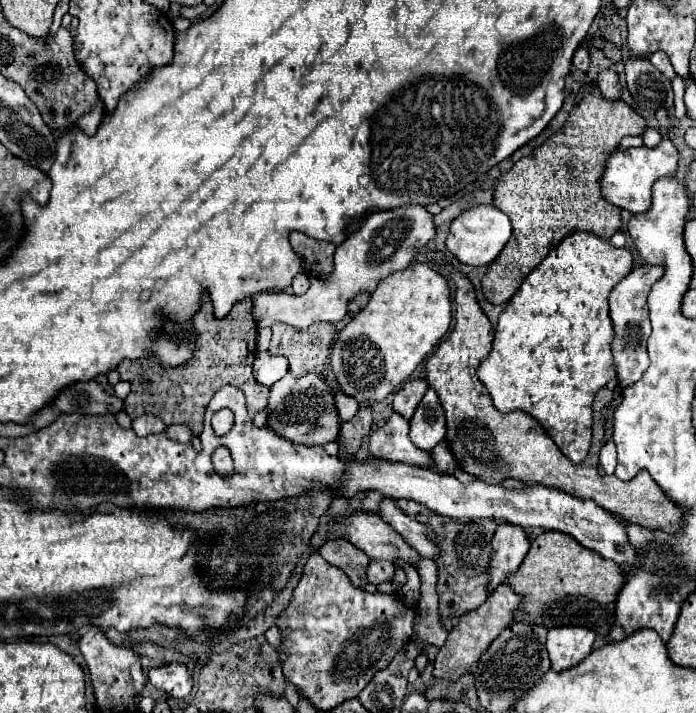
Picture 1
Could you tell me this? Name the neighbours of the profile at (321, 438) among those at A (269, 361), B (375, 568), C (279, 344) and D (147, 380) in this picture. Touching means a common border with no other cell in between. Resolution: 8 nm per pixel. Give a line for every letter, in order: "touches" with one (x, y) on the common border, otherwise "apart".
A: touches (279, 378)
B: apart
C: touches (307, 372)
D: touches (267, 398)

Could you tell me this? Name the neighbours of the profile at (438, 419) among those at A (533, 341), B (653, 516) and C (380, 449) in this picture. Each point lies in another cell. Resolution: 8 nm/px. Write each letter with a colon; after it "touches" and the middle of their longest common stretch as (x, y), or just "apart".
A: apart
B: touches (442, 408)
C: touches (413, 442)

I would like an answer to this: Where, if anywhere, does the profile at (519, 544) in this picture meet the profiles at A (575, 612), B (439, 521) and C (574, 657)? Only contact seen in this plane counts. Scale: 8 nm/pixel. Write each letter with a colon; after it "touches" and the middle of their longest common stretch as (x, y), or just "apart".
A: touches (521, 562)
B: touches (490, 557)
C: apart

